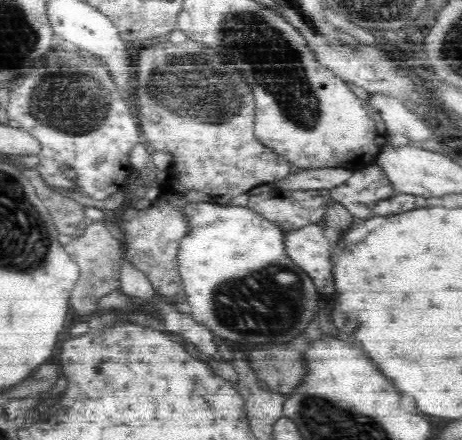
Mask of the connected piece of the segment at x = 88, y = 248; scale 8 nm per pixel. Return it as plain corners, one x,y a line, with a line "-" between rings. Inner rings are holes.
87,222
81,231
67,243
63,250
79,268
79,278
69,294
68,307
75,316
99,313
101,297
120,289
120,266
123,254
120,242
111,235
104,222

